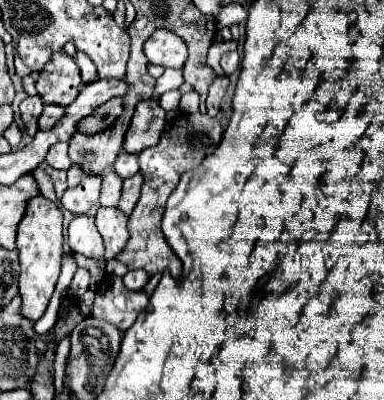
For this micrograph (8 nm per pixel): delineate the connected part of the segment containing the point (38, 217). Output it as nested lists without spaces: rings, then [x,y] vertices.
[[[42,195],[30,199],[24,219],[18,225],[16,249],[20,255],[20,297],[22,307],[20,313],[30,321],[38,321],[54,293],[56,281],[60,277],[60,261],[62,261],[62,211],[56,203],[44,199]]]

